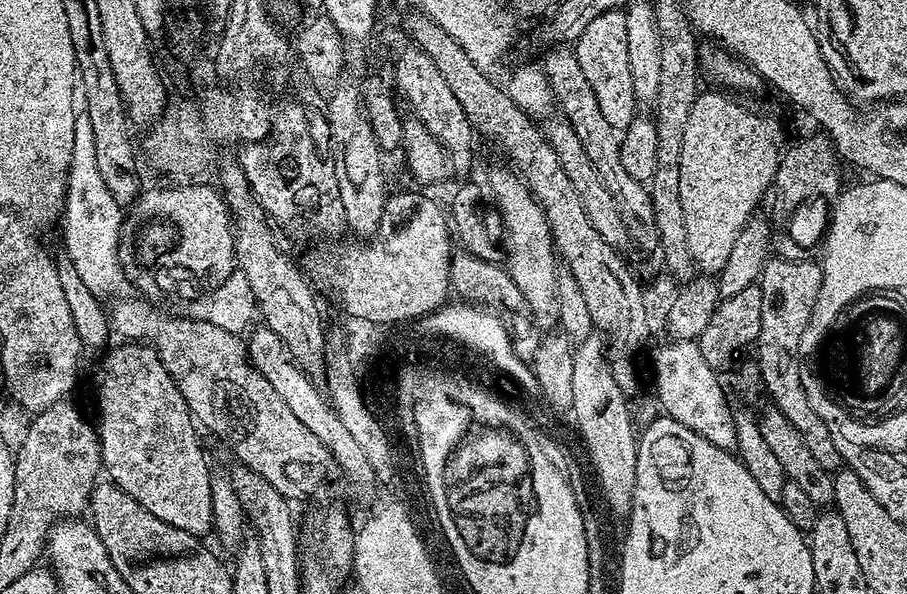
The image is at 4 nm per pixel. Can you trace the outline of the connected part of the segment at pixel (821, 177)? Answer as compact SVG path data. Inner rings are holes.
M825 134L804 136L801 140L796 140L792 145L790 144L783 149L780 165L772 179L774 195L771 197L771 200L773 199L773 217L771 216L771 219L773 221L776 219L780 226L787 225L794 212L807 200L820 197L828 202L839 196L842 191L840 172L836 169L838 157L835 148L832 147L832 139L829 136Z

